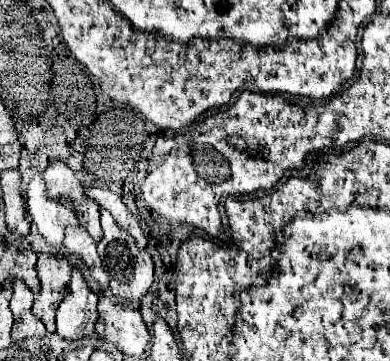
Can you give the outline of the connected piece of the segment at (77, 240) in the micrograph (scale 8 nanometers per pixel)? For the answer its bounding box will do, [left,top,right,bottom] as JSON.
[64,226,108,288]

